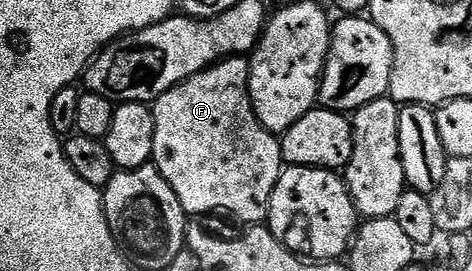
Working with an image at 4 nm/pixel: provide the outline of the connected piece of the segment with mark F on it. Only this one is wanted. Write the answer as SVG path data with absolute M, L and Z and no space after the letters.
M245 55L232 56L228 60L222 60L218 64L212 64L200 74L180 82L172 90L168 90L152 105L154 114L154 155L152 162L160 170L160 174L172 186L176 198L180 198L180 206L186 213L194 218L202 218L205 212L231 212L238 220L243 220L246 226L258 226L270 215L270 199L272 190L276 190L276 182L280 178L284 161L282 159L282 142L275 133L269 132L256 118L256 110L250 101L250 61Z

